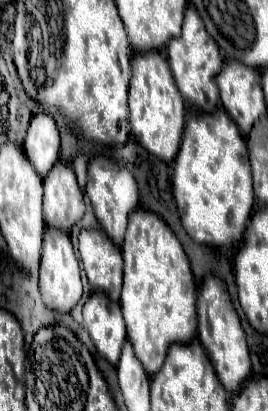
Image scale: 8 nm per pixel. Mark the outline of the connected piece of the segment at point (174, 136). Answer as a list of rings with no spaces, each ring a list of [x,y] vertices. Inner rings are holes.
[[[151,52],[149,56],[137,56],[131,62],[133,76],[129,84],[129,124],[135,140],[153,156],[163,162],[171,162],[175,152],[179,150],[179,140],[183,134],[185,122],[185,106],[175,82],[171,80],[171,70],[167,68],[167,60],[159,52]]]

